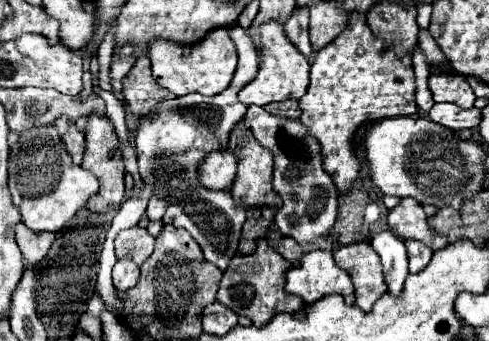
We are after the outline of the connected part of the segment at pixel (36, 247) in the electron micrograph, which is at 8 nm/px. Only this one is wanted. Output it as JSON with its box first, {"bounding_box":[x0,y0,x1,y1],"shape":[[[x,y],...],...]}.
{"bounding_box":[17,223,53,265],"shape":[[[17,223],[17,245],[25,257],[25,261],[29,261],[31,265],[37,265],[49,251],[51,243],[53,243],[53,233],[35,233],[29,227],[25,227],[25,223]]]}

